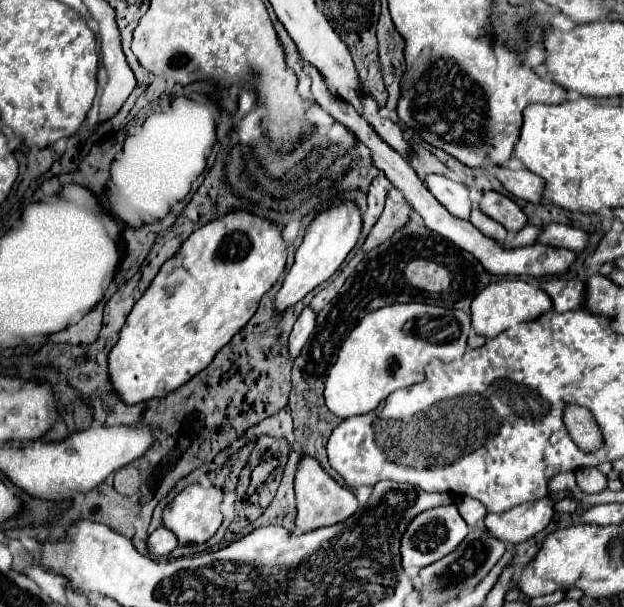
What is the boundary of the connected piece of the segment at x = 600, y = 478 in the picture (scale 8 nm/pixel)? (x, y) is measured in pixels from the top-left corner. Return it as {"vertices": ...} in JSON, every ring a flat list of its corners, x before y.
{"vertices":[[595,467,575,471,578,489,587,494,600,493,607,489,607,476]]}

